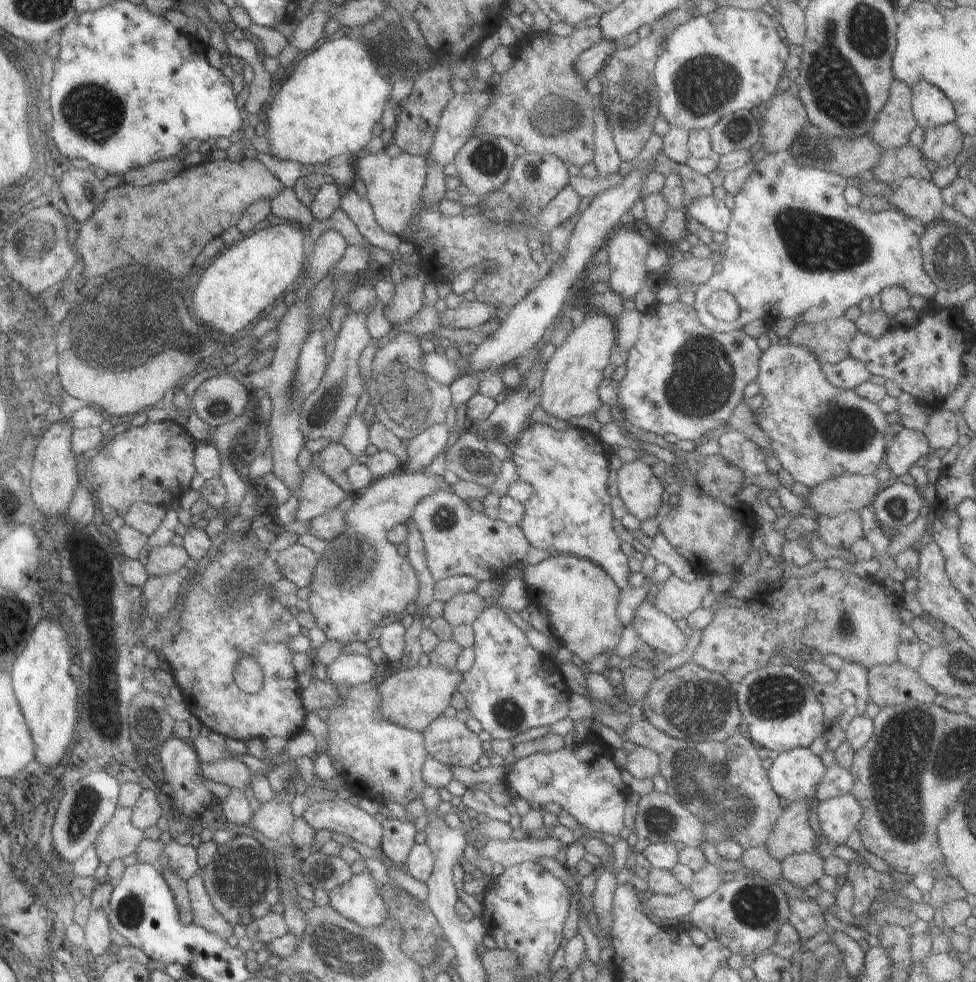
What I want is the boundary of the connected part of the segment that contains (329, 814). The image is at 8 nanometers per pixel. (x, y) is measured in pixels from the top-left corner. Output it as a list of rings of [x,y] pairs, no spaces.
[[[333,798],[312,802],[302,814],[302,818],[315,832],[337,832],[368,848],[378,848],[381,844],[379,822],[347,801]]]

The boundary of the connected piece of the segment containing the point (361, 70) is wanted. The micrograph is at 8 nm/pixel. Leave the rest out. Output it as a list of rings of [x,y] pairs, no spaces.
[[[348,35],[325,40],[309,53],[302,54],[293,65],[289,78],[279,86],[267,110],[263,137],[269,143],[268,154],[303,165],[323,165],[340,154],[363,152],[366,144],[372,140],[372,128],[379,122],[385,103],[390,101],[392,84],[377,72],[376,59],[369,58],[361,38]]]

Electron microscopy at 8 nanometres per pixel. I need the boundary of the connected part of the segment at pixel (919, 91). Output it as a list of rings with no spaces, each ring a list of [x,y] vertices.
[[[917,80],[910,87],[910,92],[912,116],[921,129],[954,122],[951,102],[935,86],[925,80]]]

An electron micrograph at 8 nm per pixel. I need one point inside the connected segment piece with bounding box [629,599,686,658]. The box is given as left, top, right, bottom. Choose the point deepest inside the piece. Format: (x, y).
(656, 630)

